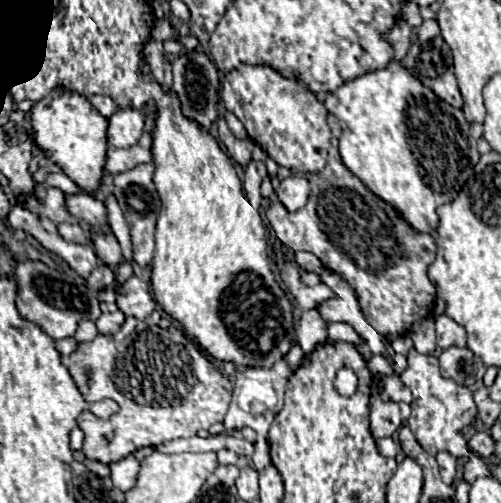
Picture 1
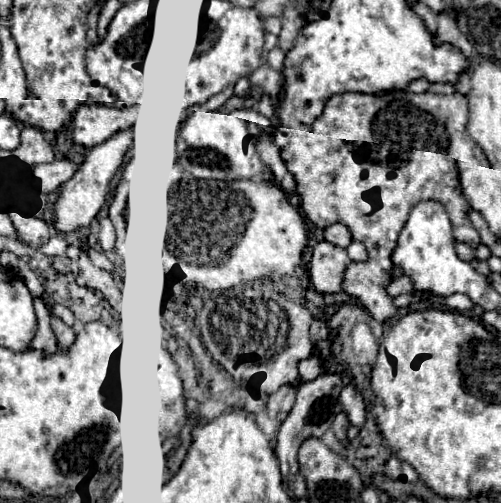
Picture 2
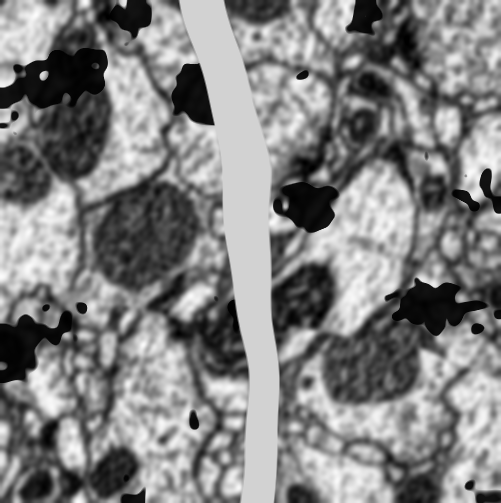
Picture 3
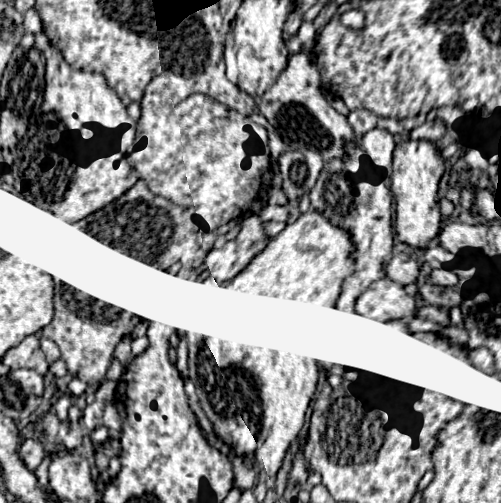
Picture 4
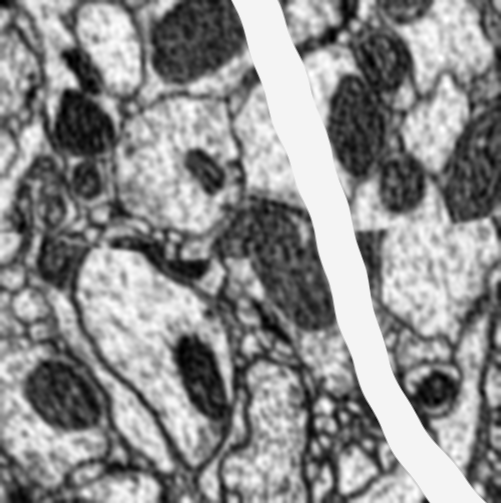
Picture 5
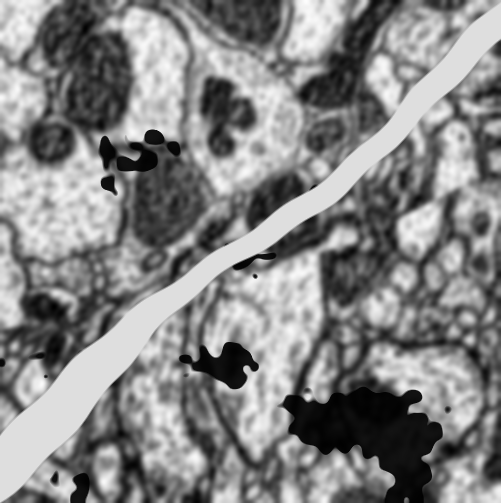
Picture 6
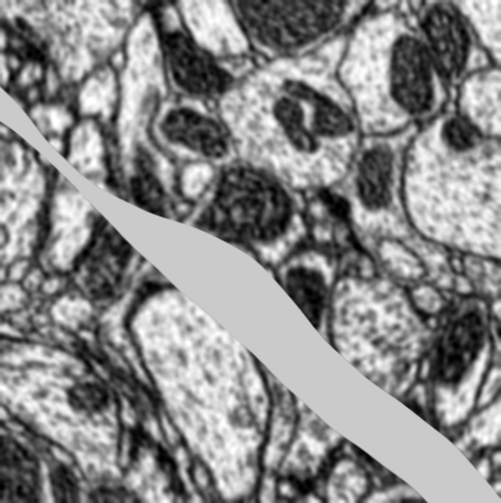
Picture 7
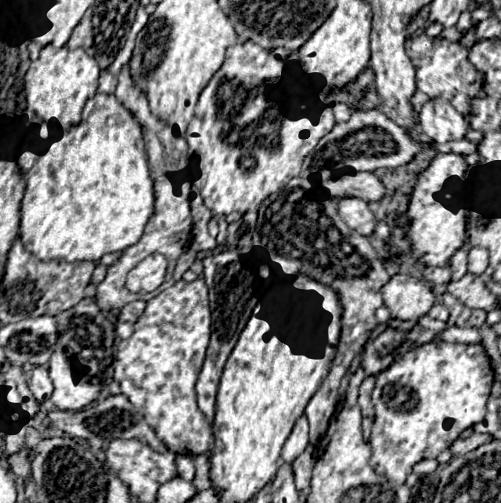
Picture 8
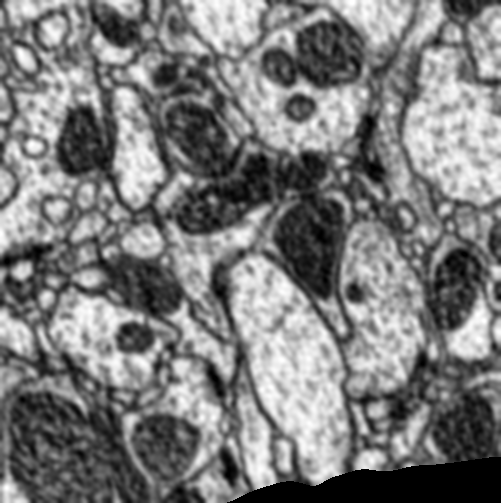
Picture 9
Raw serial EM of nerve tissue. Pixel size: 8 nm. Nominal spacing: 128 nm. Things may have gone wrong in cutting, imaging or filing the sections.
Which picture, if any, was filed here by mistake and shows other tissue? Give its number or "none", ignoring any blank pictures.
2

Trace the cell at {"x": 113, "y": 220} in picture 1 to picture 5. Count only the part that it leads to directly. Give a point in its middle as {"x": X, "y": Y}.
{"x": 29, "y": 307}

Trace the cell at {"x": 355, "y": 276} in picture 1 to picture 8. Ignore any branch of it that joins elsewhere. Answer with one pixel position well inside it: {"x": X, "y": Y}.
{"x": 166, "y": 231}

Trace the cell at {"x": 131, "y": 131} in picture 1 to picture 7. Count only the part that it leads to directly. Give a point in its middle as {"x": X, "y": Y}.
{"x": 99, "y": 91}

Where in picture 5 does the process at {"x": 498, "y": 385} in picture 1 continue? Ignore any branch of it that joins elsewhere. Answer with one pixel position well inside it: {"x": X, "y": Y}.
{"x": 495, "y": 391}

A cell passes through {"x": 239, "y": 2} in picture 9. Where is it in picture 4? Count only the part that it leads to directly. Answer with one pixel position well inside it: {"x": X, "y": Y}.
{"x": 256, "y": 48}

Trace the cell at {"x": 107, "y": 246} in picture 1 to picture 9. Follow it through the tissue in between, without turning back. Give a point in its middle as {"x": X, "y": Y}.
{"x": 117, "y": 213}

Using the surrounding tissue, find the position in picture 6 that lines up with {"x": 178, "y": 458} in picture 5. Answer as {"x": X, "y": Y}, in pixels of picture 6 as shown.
{"x": 275, "y": 433}

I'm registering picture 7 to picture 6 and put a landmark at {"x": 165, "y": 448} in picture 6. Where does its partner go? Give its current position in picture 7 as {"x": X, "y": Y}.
{"x": 308, "y": 447}

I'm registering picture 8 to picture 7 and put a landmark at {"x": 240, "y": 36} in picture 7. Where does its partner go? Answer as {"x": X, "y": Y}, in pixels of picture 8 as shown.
{"x": 315, "y": 41}

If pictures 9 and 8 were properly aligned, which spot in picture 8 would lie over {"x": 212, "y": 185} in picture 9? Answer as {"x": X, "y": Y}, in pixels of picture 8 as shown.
{"x": 331, "y": 231}

